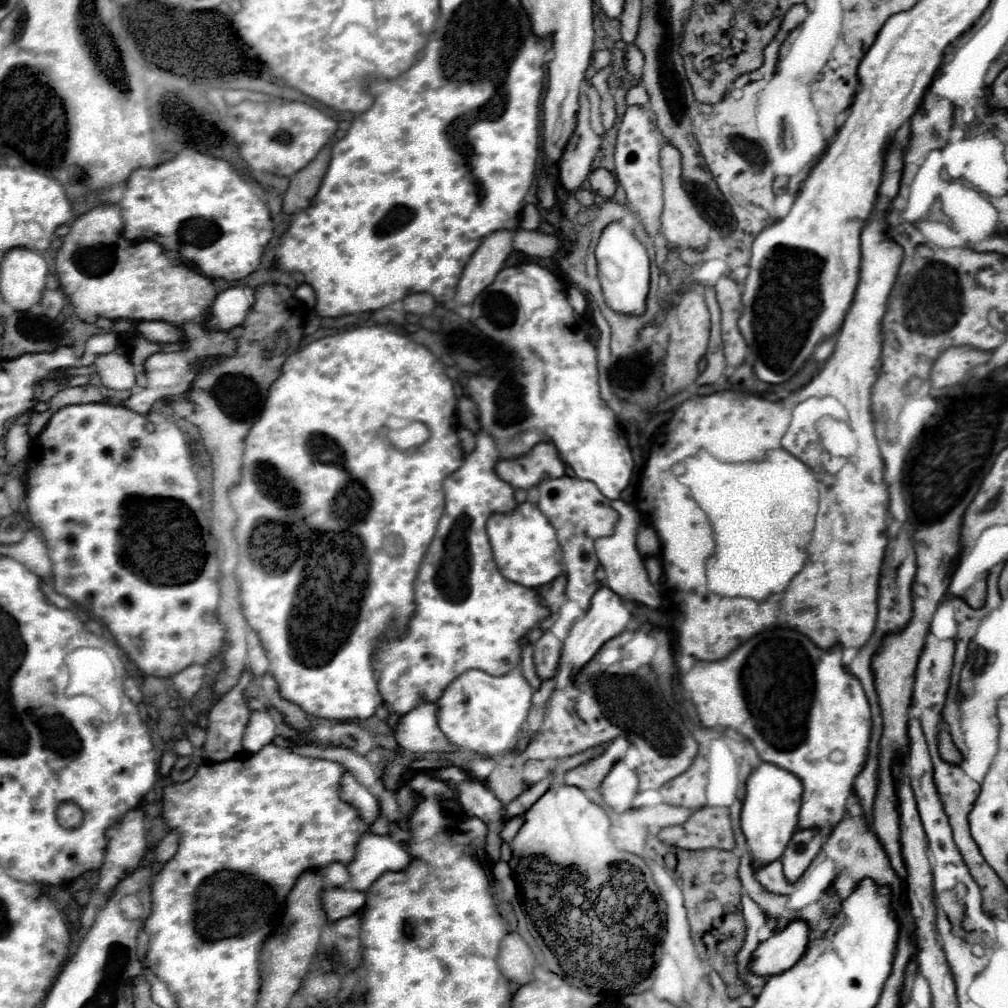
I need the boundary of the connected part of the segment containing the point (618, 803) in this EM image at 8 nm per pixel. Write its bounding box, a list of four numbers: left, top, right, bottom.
[601,762,639,814]

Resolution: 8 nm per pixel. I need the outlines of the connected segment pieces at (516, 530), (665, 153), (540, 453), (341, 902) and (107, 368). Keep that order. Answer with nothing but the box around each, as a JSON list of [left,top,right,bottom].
[[487,502,563,588],[661,142,709,248],[495,442,565,490],[321,888,365,922],[95,352,135,390]]

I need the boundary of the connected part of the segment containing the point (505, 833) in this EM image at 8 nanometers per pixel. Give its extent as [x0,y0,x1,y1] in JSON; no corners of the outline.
[499,818,521,842]

